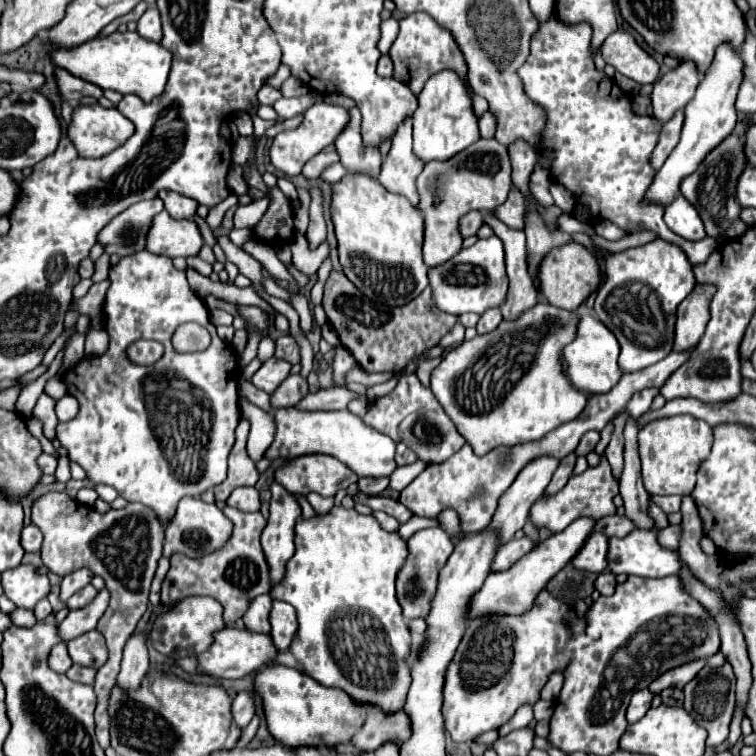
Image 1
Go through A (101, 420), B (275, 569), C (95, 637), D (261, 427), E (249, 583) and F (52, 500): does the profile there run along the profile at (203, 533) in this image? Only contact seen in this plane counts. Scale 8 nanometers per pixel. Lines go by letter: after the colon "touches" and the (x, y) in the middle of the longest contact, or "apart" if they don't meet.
A: touches (178, 503)
B: apart
C: apart
D: apart
E: touches (213, 550)
F: touches (163, 539)

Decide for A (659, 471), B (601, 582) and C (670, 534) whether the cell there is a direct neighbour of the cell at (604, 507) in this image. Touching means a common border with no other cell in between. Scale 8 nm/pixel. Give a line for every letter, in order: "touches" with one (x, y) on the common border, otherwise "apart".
A: apart
B: apart
C: apart

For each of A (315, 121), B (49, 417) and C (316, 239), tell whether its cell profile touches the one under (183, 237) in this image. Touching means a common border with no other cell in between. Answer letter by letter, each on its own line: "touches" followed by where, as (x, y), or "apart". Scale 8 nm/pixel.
A: apart
B: apart
C: apart

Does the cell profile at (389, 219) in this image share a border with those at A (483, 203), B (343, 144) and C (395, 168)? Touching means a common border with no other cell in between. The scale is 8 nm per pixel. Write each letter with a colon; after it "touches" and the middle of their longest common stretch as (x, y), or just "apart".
A: touches (423, 235)
B: touches (362, 173)
C: touches (395, 193)

